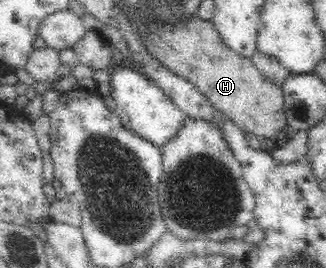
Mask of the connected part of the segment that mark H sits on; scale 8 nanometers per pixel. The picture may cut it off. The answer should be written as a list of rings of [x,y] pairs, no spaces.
[[[198,16],[191,18],[188,24],[179,24],[176,28],[160,28],[160,24],[136,24],[147,49],[154,53],[165,67],[175,74],[188,79],[206,98],[216,111],[224,113],[236,127],[244,132],[253,133],[259,138],[270,138],[288,126],[284,114],[284,93],[280,86],[267,81],[267,79],[254,68],[252,61],[235,53],[227,43],[224,43],[220,33],[211,20],[202,20]]]

